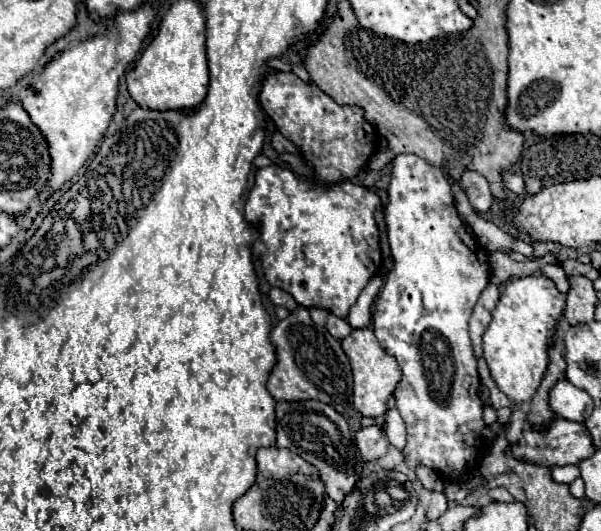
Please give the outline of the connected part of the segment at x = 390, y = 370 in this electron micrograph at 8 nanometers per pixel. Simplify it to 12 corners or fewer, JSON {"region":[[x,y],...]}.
{"region":[[371,328],[341,340],[353,370],[353,406],[387,412],[401,368]]}

